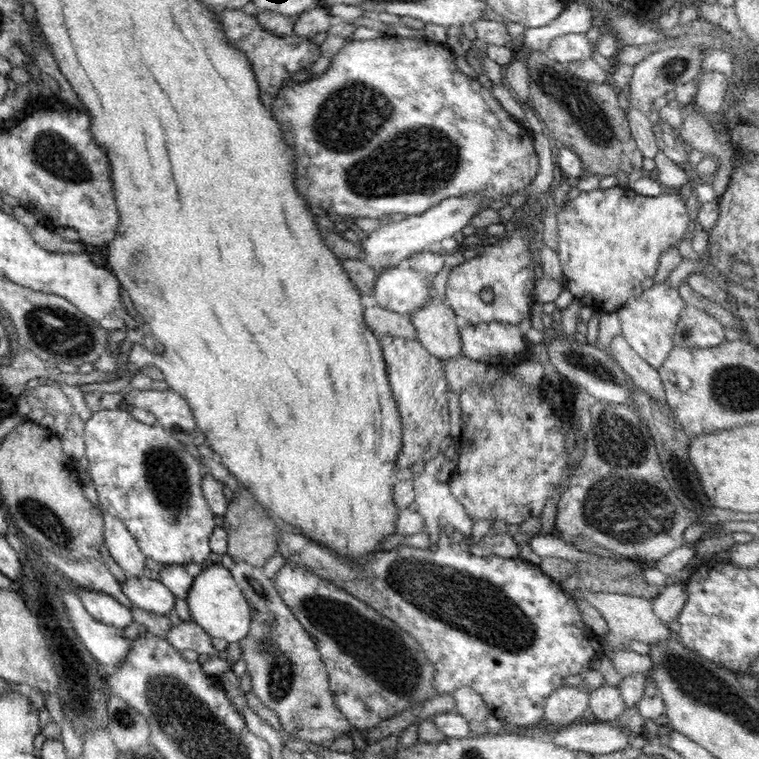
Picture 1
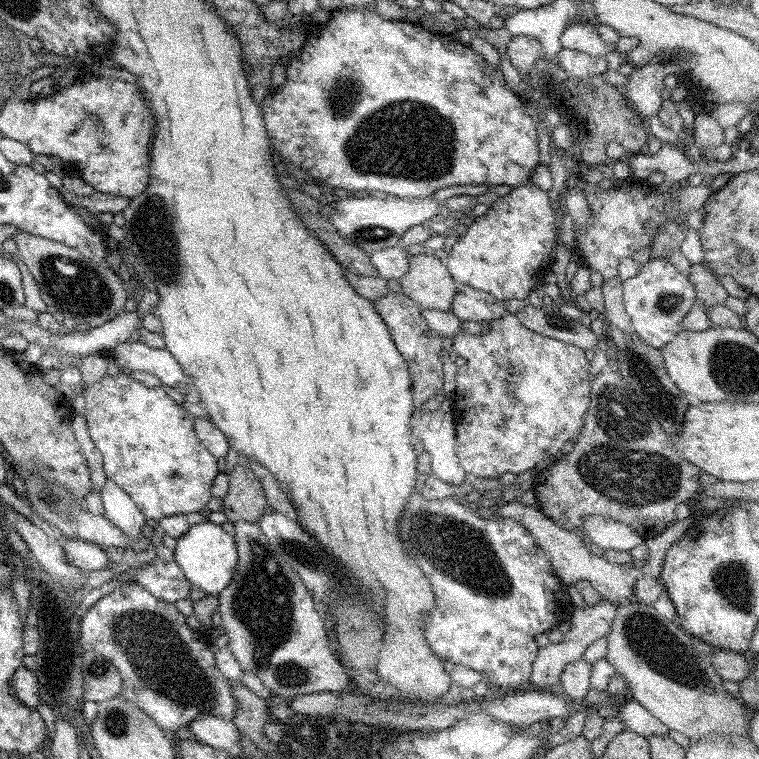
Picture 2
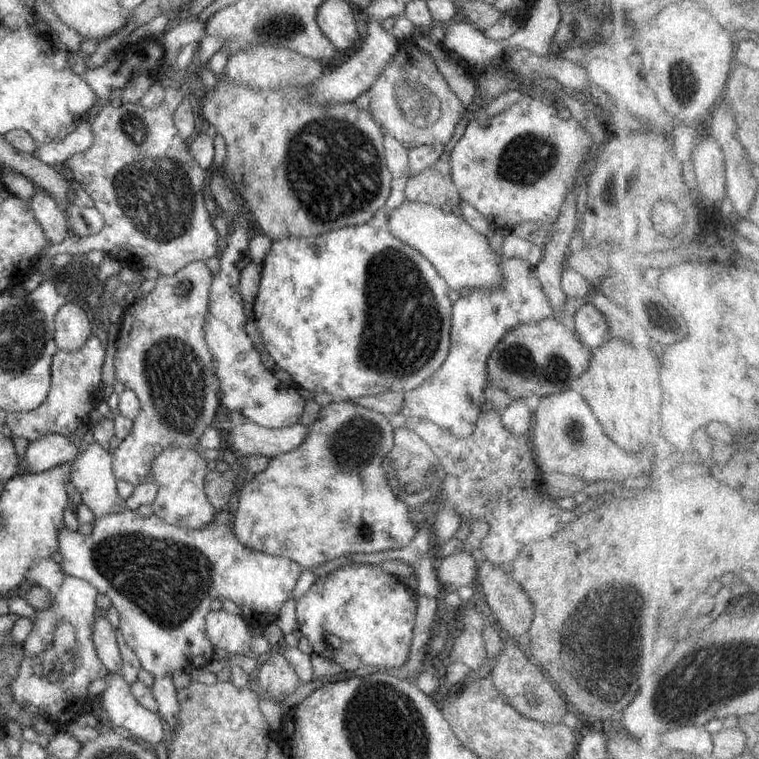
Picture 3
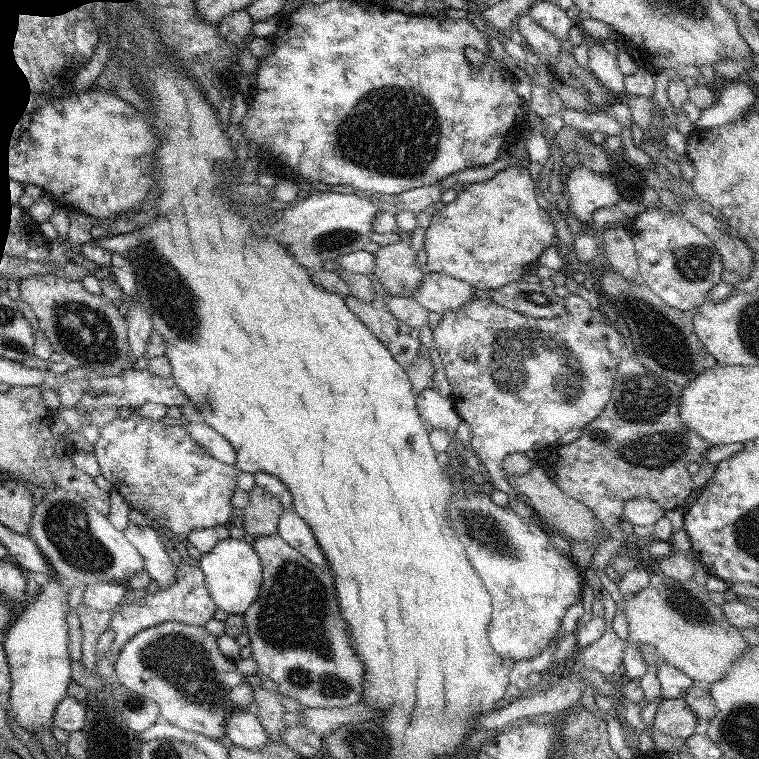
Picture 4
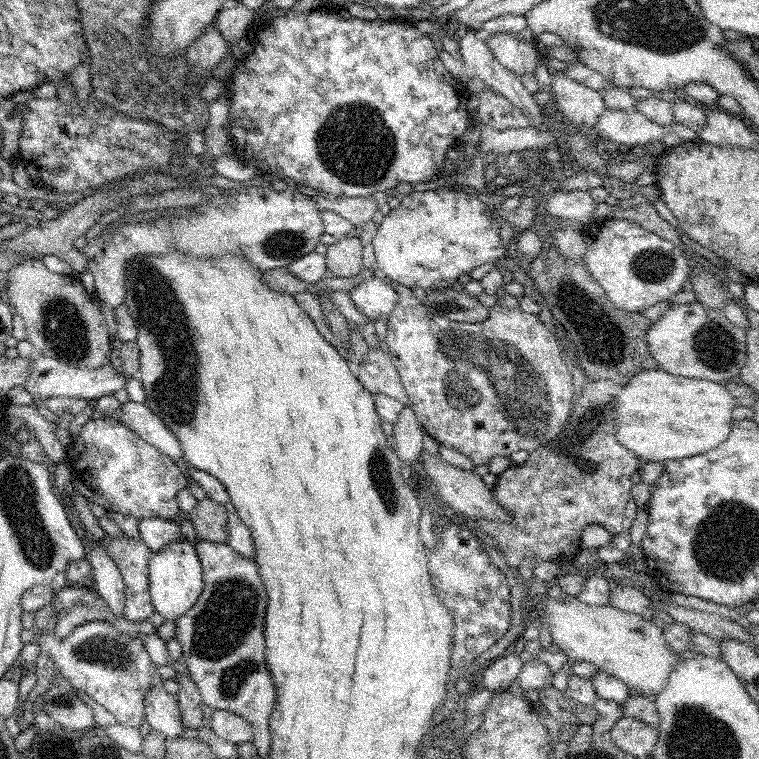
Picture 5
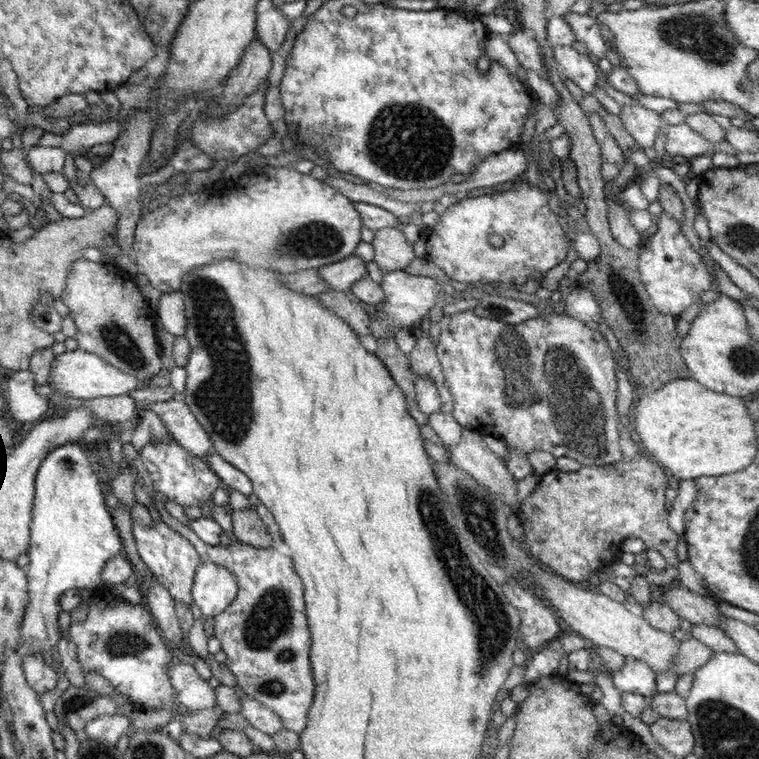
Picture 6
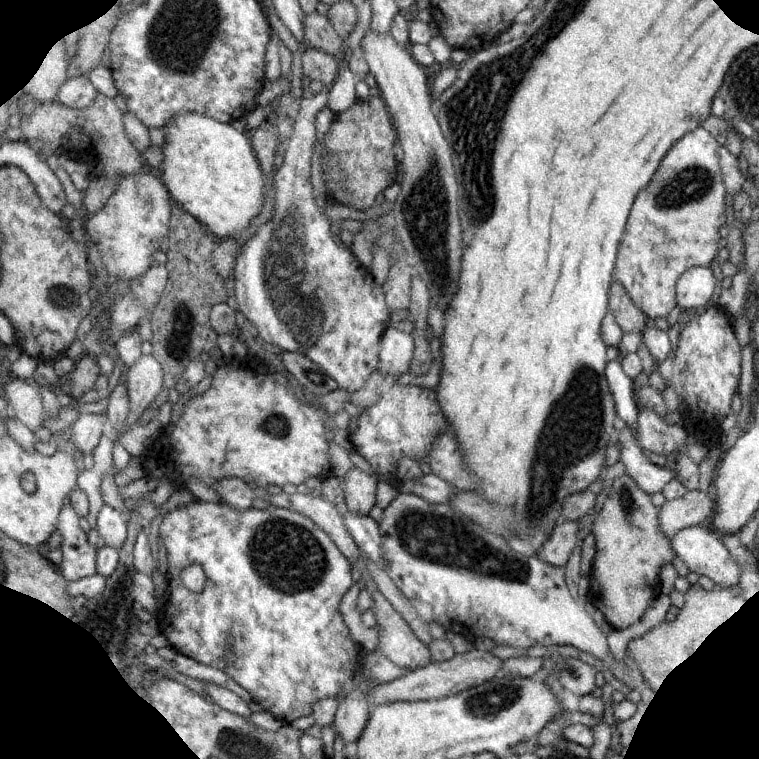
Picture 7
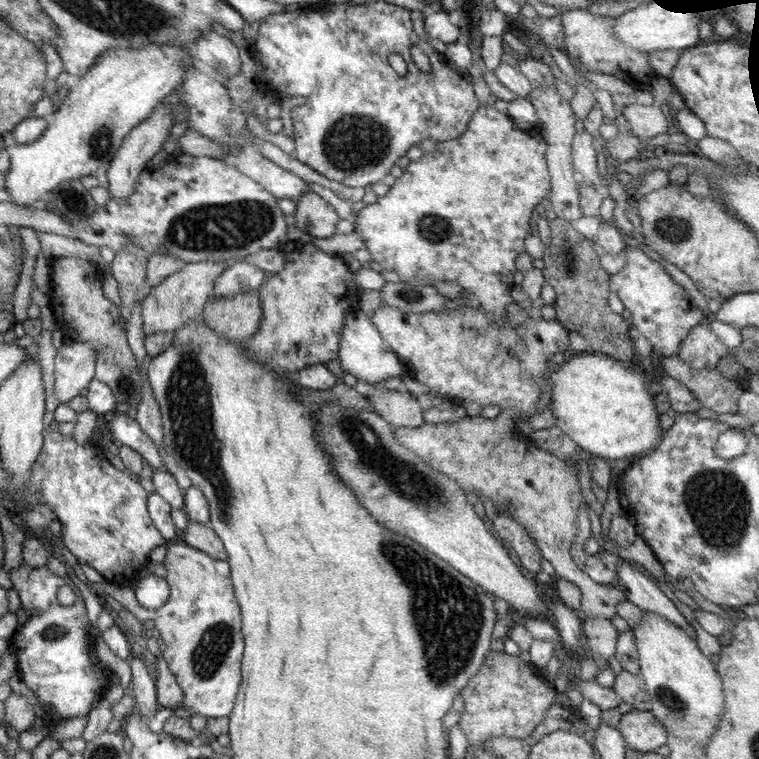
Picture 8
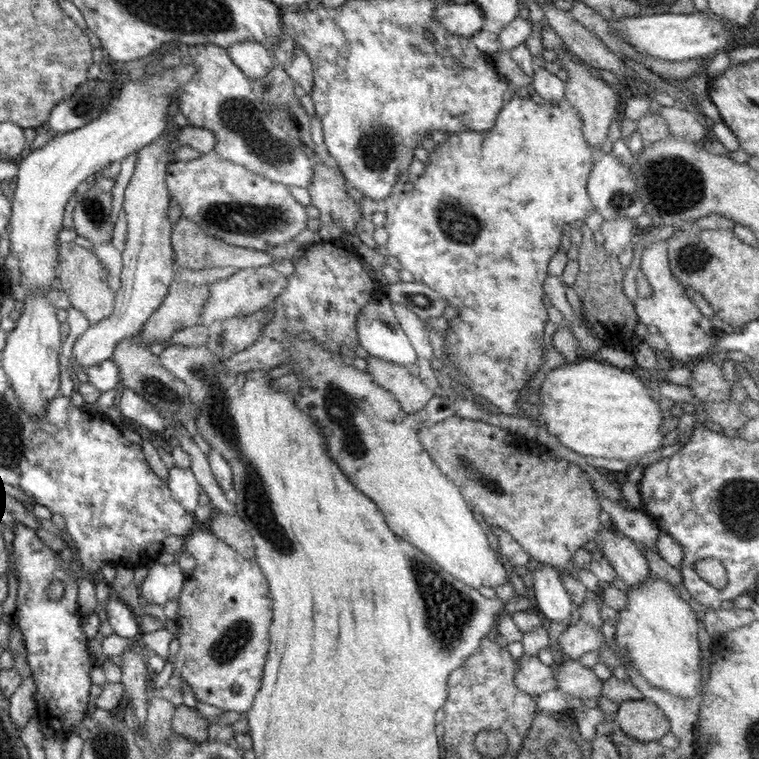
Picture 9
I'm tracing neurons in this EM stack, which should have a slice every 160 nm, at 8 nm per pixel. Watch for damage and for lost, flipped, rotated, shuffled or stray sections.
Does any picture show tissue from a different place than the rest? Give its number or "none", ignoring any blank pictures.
3

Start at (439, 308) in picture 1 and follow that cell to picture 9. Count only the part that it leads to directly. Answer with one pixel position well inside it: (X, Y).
(339, 214)

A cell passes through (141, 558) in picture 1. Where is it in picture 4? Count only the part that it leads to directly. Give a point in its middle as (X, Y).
(158, 565)

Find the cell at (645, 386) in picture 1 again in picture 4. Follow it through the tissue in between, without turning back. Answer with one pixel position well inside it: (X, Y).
(620, 252)

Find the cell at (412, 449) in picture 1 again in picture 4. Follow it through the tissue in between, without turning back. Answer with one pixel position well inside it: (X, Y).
(402, 340)

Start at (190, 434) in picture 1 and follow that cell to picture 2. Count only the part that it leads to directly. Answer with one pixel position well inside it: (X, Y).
(133, 356)

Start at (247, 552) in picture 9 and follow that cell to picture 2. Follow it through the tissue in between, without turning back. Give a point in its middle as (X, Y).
(246, 502)

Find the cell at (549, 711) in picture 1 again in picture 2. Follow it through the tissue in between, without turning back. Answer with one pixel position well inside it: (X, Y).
(593, 622)

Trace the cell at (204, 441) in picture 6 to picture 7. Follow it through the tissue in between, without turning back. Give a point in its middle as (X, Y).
(651, 477)

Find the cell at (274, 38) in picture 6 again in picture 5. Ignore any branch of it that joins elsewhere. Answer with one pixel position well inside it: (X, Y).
(235, 23)

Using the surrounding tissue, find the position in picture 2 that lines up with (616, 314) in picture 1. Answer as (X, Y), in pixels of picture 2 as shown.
(620, 296)

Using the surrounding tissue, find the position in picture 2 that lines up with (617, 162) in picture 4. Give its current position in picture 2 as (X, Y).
(625, 201)

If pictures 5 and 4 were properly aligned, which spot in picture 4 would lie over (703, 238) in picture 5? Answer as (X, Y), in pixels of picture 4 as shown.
(733, 228)

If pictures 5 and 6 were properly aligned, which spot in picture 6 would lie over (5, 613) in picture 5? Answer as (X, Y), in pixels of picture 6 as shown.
(53, 611)

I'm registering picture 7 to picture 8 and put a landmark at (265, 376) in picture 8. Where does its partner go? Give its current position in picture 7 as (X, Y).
(485, 406)

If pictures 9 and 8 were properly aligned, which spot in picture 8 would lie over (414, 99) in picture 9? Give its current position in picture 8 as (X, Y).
(384, 105)

